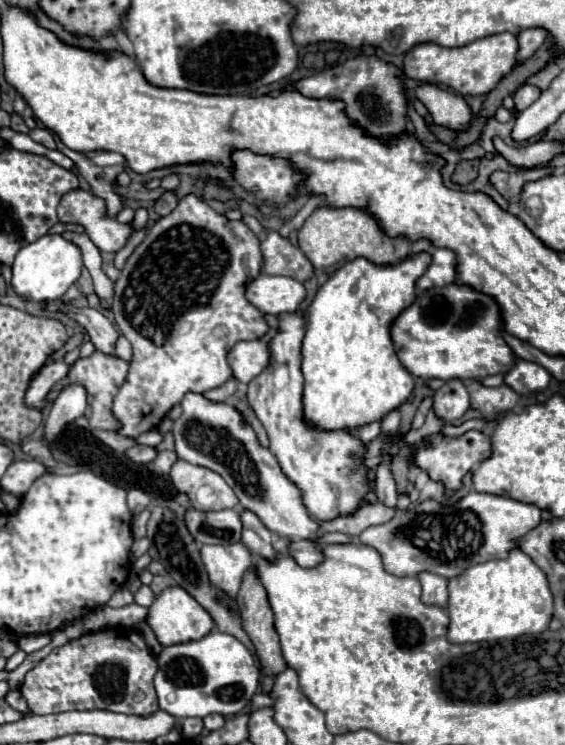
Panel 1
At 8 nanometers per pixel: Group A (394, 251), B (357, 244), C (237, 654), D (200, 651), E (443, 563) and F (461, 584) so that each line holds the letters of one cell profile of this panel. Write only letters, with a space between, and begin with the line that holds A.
A B
C D
E
F

